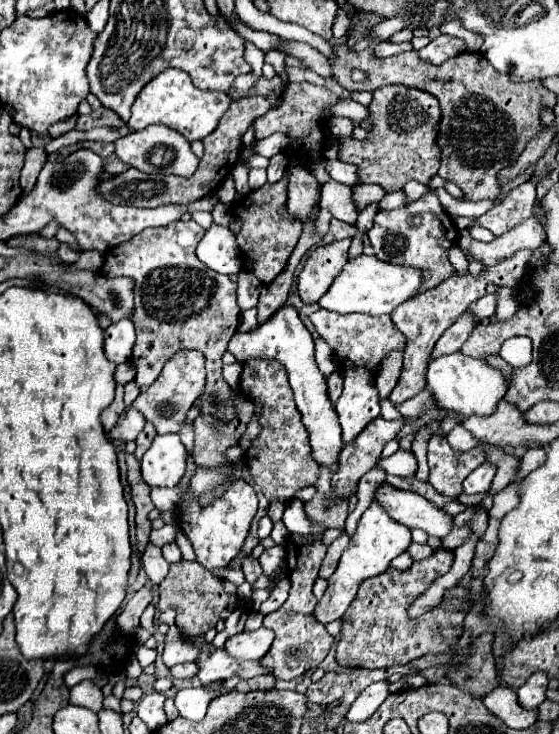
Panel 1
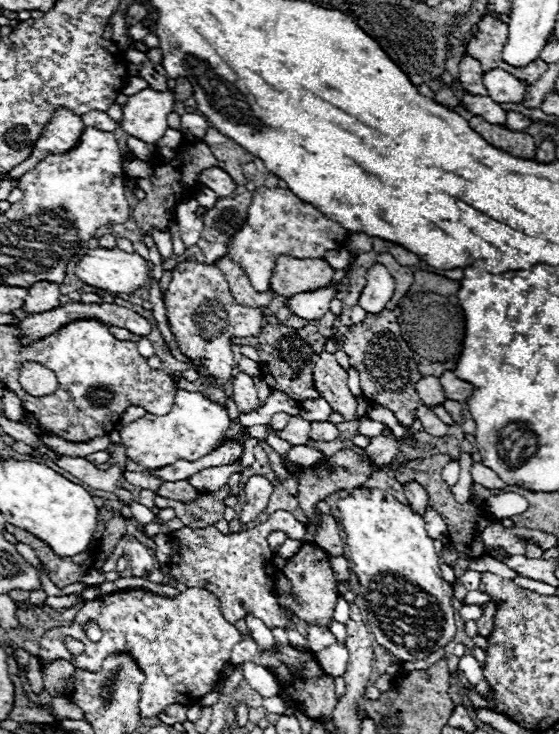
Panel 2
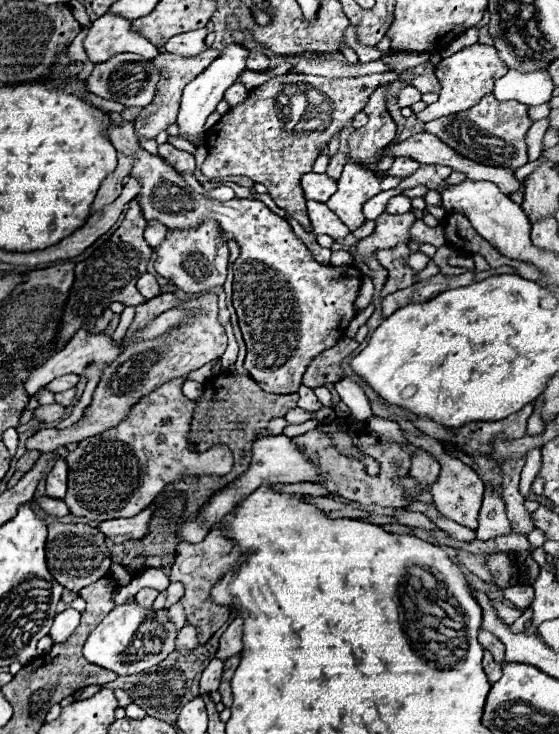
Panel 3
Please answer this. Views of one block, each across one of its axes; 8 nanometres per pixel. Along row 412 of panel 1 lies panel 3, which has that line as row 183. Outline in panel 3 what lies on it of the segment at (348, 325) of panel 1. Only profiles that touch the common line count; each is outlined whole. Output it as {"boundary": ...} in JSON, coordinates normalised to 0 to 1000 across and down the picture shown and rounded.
{"boundary":[[[619,223],[605,245],[601,264],[583,275],[601,294],[633,316],[655,302],[648,281],[680,262],[680,243],[640,223]]]}

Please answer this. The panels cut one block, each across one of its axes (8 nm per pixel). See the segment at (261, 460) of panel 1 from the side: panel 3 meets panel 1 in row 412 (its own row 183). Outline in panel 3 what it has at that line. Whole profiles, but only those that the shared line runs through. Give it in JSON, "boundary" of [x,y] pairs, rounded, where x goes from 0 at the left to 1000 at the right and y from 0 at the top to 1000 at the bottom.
{"boundary":[[[522,98],[490,104],[447,123],[433,142],[411,147],[369,180],[372,215],[358,234],[369,243],[444,240],[447,245],[472,251],[497,283],[508,283],[547,313],[558,313],[537,243],[558,234],[562,218],[576,210],[576,202],[590,193],[594,183],[608,180],[640,153],[648,153],[665,125],[705,109],[705,98],[615,109]]]}

